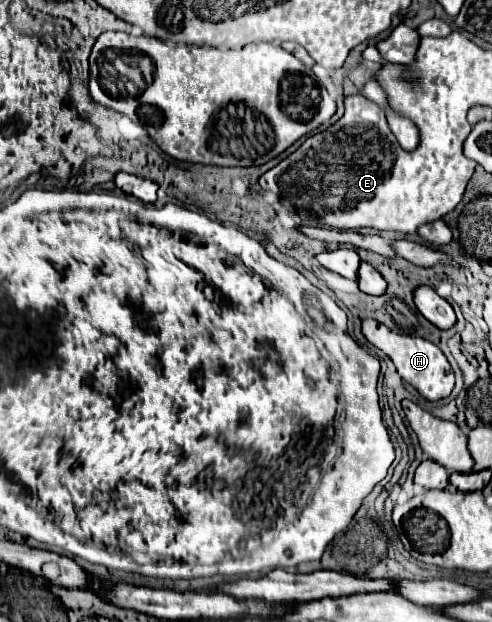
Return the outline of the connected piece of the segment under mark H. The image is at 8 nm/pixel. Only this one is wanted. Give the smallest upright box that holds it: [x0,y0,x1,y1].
[361,319,455,401]

